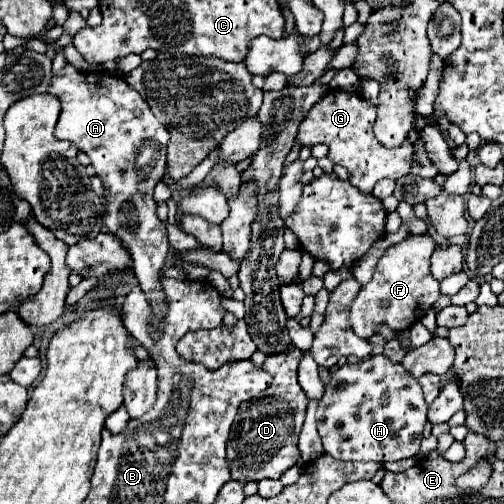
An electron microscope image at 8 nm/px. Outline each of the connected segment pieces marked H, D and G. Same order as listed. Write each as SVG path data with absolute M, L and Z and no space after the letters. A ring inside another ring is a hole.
M384 354L370 356L358 364L344 364L338 368L326 384L326 394L318 404L318 432L324 450L338 460L374 460L392 462L414 458L420 450L422 430L426 424L428 404L424 402L422 386L402 364L392 362Z
M292 344L288 352L272 354L266 358L262 368L274 376L274 382L268 390L260 394L258 400L248 402L246 408L238 410L226 444L226 460L232 472L232 480L240 484L246 484L250 480L260 482L264 478L278 480L288 468L298 462L300 450L296 440L300 436L304 412L308 406L308 398L304 396L304 390L300 388L296 376L300 356L302 350Z
M330 90L314 108L306 114L304 122L298 130L298 140L306 146L326 144L330 148L328 158L334 164L340 164L348 170L350 182L364 194L372 194L372 188L382 178L398 180L410 174L414 148L410 140L406 140L400 148L384 148L376 136L372 134L372 126L376 120L376 108L362 98L358 92L344 92L344 90Z

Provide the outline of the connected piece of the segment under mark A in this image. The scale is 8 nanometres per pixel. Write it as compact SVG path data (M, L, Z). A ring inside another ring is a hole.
M66 64L58 76L52 76L48 94L58 96L62 104L56 138L70 140L78 146L78 150L86 152L104 184L104 226L110 234L120 238L132 254L134 274L152 304L152 338L158 340L162 332L160 320L164 318L164 312L168 312L160 280L170 244L166 226L156 216L152 192L166 172L166 146L170 134L156 120L142 96L120 76L110 76L106 72L78 72L72 64Z

